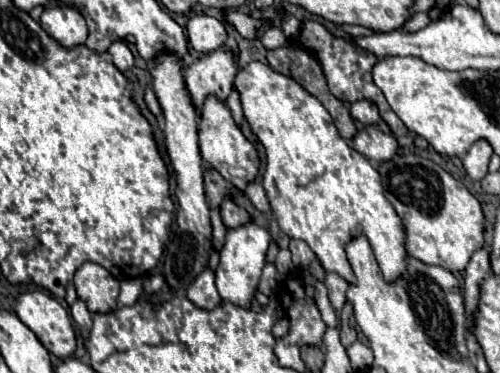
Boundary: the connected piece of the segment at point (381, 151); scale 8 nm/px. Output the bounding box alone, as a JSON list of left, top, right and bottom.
[352,126,398,162]

